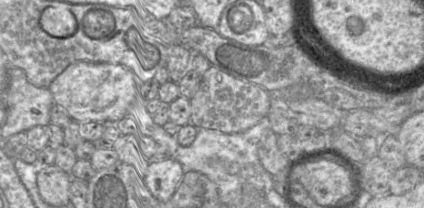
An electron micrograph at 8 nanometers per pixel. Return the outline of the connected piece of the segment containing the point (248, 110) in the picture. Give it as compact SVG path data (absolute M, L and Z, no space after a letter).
M212 65L205 72L196 93L190 98L189 123L198 129L214 129L224 133L242 132L268 115L272 98L273 94L263 87L239 80Z

